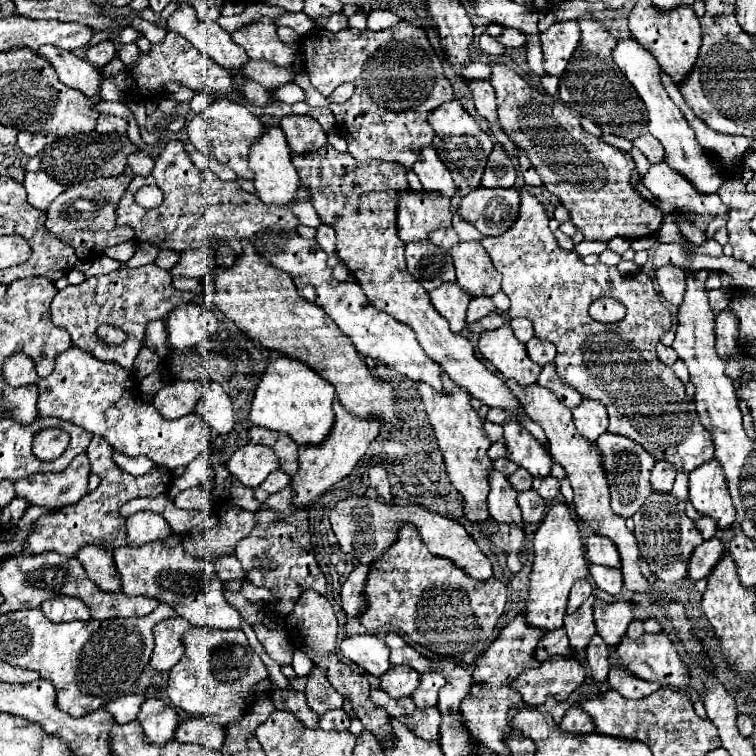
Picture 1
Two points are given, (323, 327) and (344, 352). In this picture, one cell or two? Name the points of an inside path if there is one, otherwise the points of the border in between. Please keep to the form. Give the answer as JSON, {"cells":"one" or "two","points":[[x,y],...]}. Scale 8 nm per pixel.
{"cells":"one","points":[[333,342]]}

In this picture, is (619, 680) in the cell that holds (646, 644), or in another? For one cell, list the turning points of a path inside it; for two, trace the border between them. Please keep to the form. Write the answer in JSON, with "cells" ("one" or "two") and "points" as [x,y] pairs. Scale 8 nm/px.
{"cells":"two","points":[[611,667],[623,668],[626,672],[631,673],[631,675],[635,676],[636,678],[642,679],[643,681],[660,683],[662,687]]}

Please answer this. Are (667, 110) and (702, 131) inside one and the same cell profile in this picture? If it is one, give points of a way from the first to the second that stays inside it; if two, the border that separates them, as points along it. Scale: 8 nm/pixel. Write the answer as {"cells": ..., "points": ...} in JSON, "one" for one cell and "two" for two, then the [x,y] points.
{"cells":"two","points":[[663,83],[669,97],[671,97],[673,103],[680,107],[685,119],[693,128],[698,142],[712,157]]}

